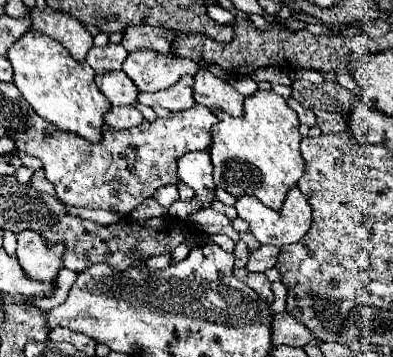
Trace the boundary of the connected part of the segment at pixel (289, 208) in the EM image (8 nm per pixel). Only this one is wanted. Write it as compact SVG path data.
M294 187L284 205L282 205L282 211L272 211L268 209L266 205L262 205L262 201L258 201L256 197L252 195L246 195L246 197L240 197L236 199L236 211L238 211L238 217L242 217L246 223L248 223L248 229L250 233L256 237L258 243L262 245L274 245L274 247L284 247L284 245L292 245L292 243L298 243L310 229L310 223L312 223L312 207L310 203L306 201L306 197L300 193L298 187Z

